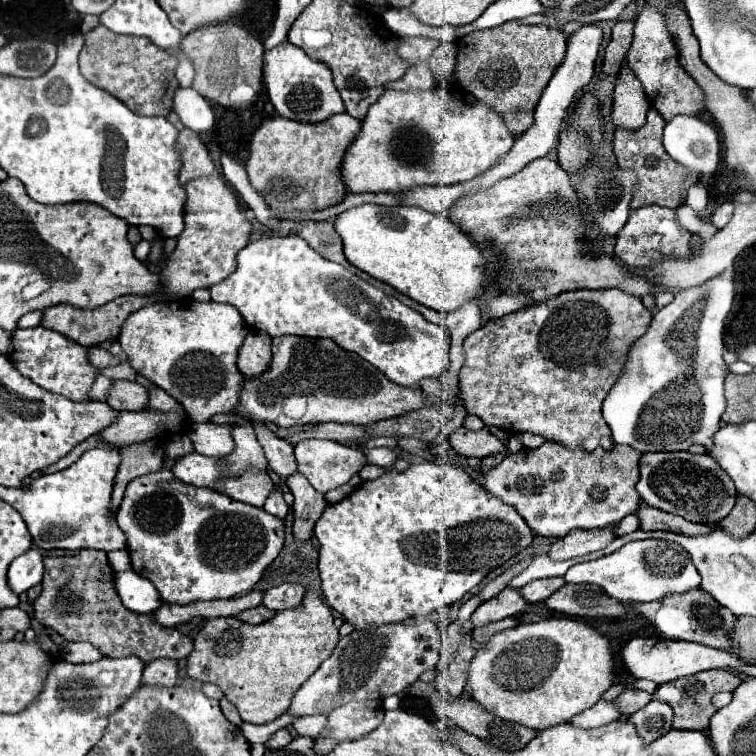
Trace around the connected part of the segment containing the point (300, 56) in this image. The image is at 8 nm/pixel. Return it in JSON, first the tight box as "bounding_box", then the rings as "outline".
{"bounding_box":[262,40,344,122],"outline":[[[284,40],[280,46],[274,46],[272,50],[264,50],[262,72],[270,102],[284,118],[298,122],[324,122],[332,114],[344,112],[344,102],[332,82],[330,68],[324,66],[324,62],[308,58],[304,50],[292,46],[288,40]]]}

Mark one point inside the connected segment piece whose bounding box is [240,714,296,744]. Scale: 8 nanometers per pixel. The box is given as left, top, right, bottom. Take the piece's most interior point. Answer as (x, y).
(254, 734)

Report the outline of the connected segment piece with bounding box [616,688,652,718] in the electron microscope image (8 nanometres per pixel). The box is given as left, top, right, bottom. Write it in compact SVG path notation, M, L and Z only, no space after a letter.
M624 690L616 702L622 704L622 718L638 712L640 708L644 708L644 704L648 704L652 700L652 694L650 692L644 692L644 690Z

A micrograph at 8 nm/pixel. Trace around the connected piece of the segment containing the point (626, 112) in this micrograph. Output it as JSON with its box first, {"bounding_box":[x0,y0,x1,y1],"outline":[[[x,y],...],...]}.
{"bounding_box":[612,66,650,130],"outline":[[[624,66],[618,74],[618,82],[614,88],[614,108],[612,108],[614,126],[624,130],[638,130],[644,126],[648,110],[650,102],[644,94],[640,80],[634,78],[628,66]]]}

